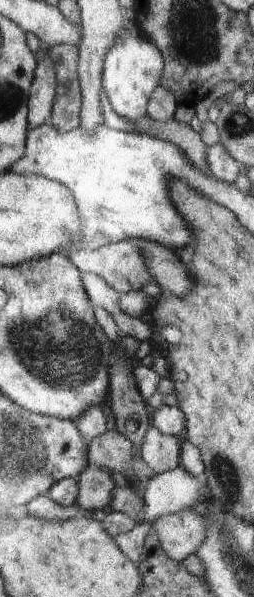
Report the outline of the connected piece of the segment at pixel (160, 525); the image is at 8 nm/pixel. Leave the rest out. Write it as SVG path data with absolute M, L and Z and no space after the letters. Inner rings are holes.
M193 509L163 515L153 525L157 527L159 545L163 551L179 563L185 561L189 555L194 555L197 547L207 537L204 517Z

